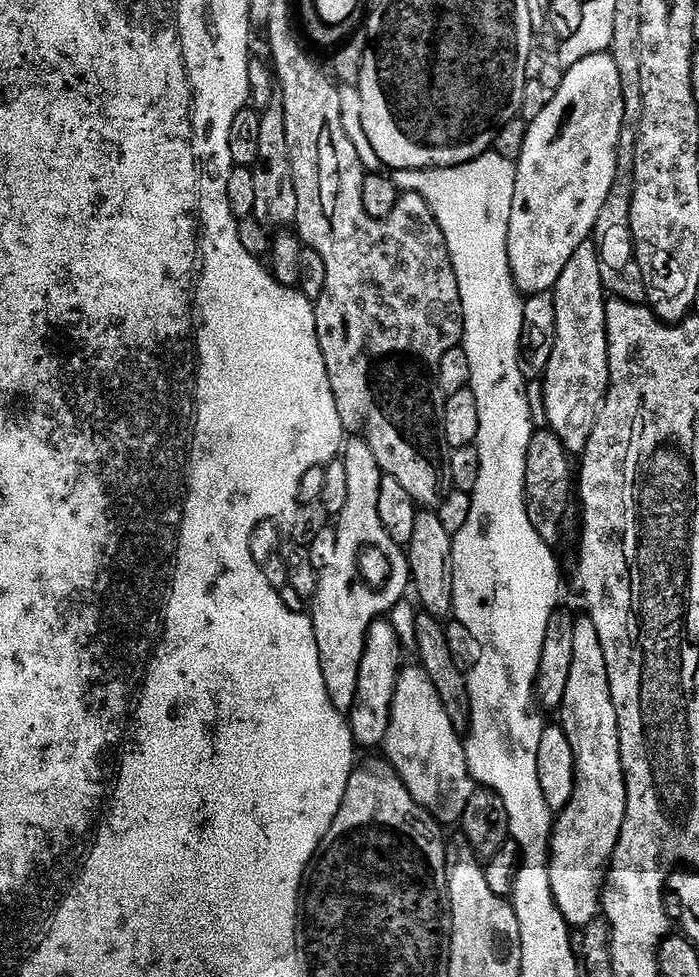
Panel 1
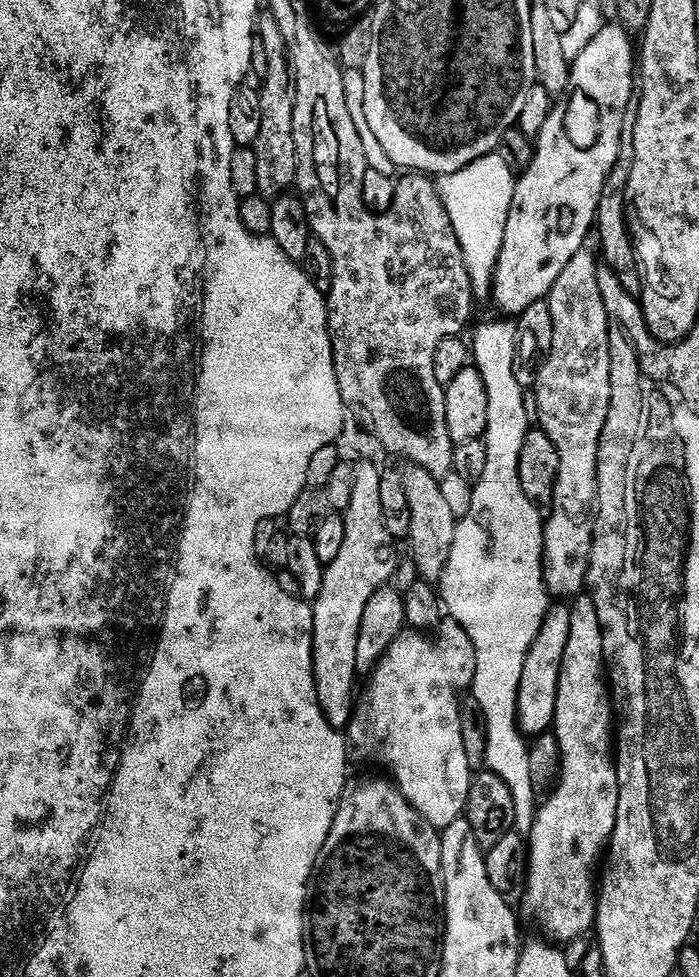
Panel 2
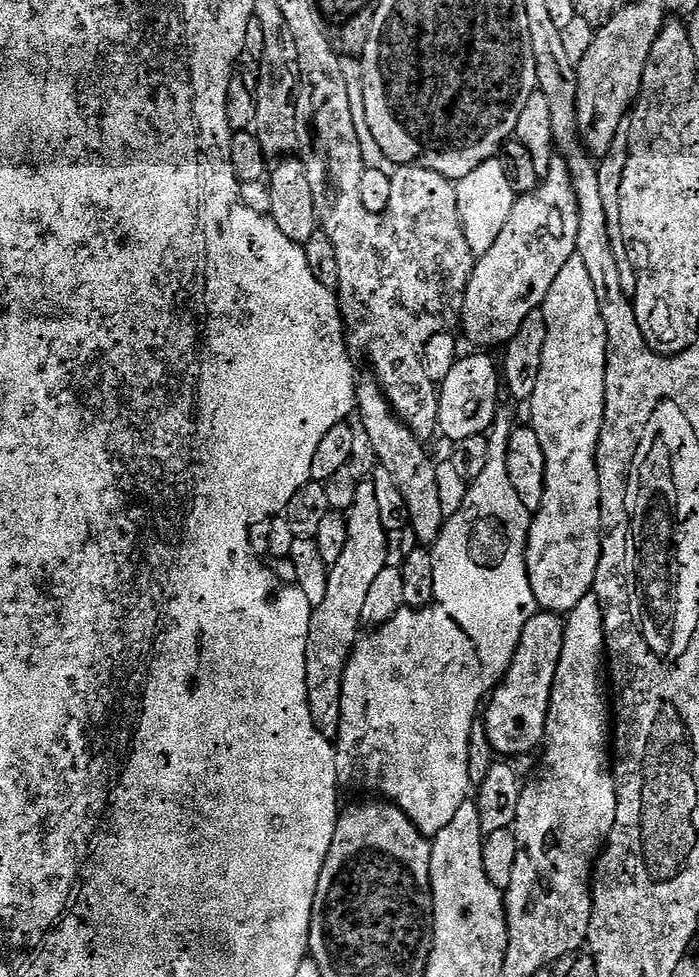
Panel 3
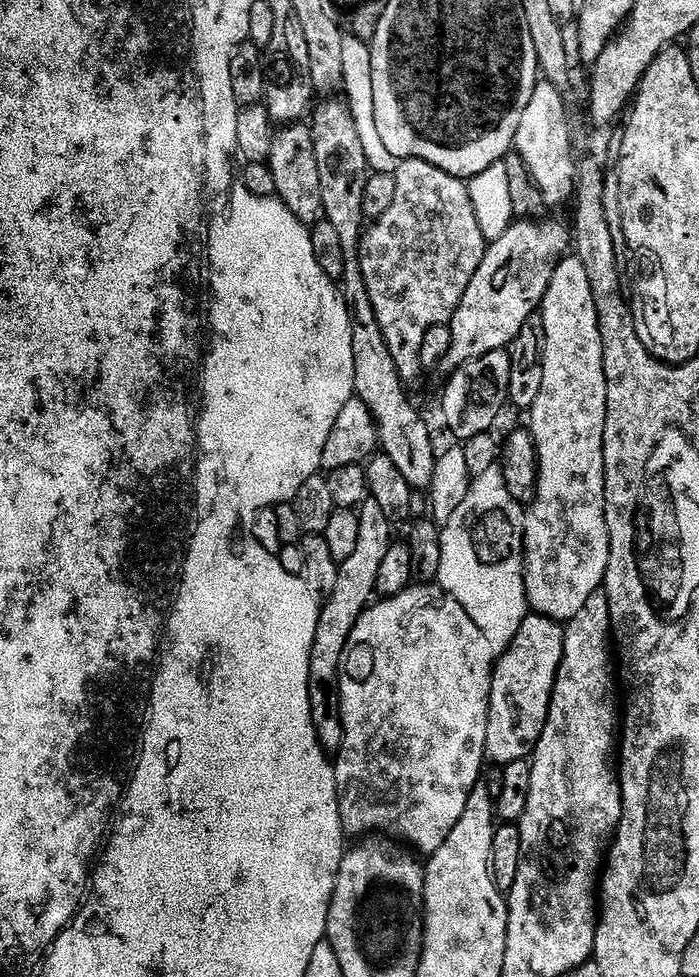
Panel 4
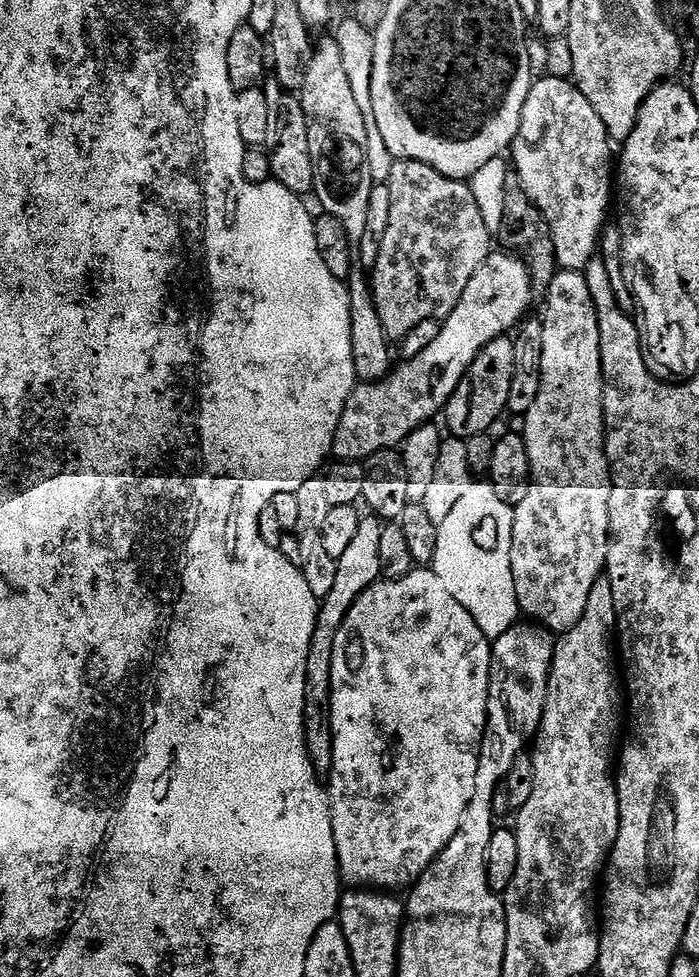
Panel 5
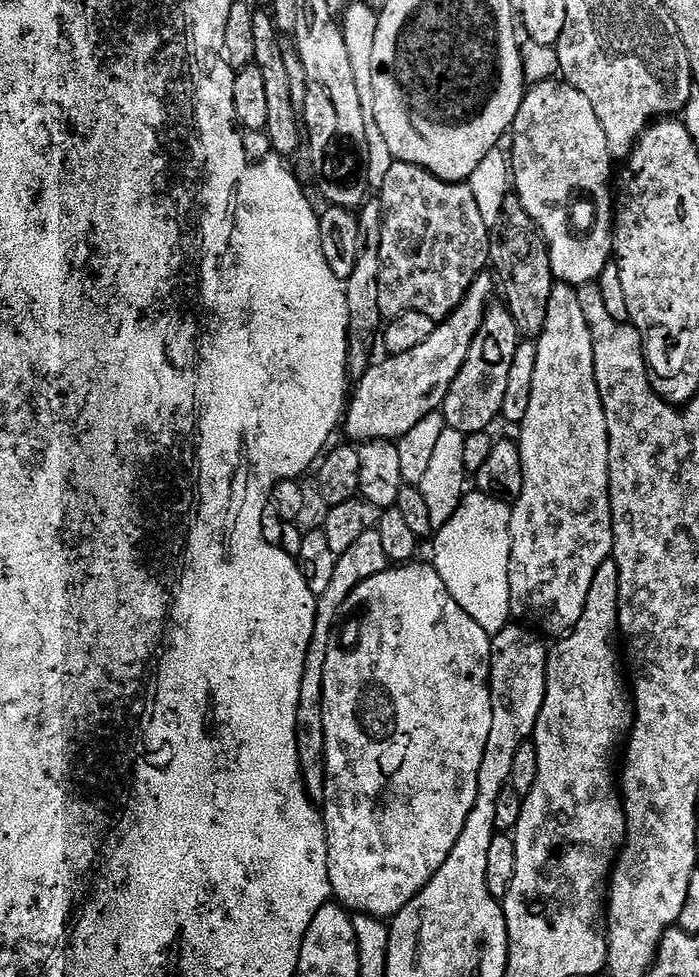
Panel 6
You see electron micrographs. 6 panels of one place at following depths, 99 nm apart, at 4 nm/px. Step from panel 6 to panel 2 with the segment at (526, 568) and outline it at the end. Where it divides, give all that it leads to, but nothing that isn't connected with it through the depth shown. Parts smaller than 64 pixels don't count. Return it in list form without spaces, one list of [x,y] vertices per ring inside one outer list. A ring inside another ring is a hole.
[[[581,250],[574,254],[574,258],[570,258],[566,270],[558,274],[558,282],[554,282],[546,298],[550,306],[550,318],[554,322],[554,346],[540,367],[534,389],[534,416],[540,419],[539,431],[546,433],[550,442],[554,442],[554,450],[558,450],[558,478],[554,486],[554,498],[544,520],[544,584],[548,587],[549,597],[564,602],[581,595],[588,582],[596,507],[598,446],[606,418],[610,414],[610,334],[602,290],[598,290],[597,267],[598,261],[588,250]]]

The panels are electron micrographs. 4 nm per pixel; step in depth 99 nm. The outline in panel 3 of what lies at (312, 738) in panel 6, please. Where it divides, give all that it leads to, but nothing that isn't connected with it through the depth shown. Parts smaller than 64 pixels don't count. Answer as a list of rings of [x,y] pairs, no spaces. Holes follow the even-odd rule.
[[[371,479],[360,480],[354,506],[350,506],[346,515],[346,550],[342,550],[342,558],[338,558],[338,562],[330,566],[326,598],[322,598],[322,602],[313,607],[310,634],[306,638],[306,690],[310,702],[310,718],[314,718],[316,729],[331,741],[335,741],[340,732],[344,671],[362,632],[360,619],[362,605],[366,603],[366,593],[369,592],[374,578],[378,578],[378,574],[382,574],[382,570],[390,564],[390,534],[382,526],[378,498],[374,494]]]

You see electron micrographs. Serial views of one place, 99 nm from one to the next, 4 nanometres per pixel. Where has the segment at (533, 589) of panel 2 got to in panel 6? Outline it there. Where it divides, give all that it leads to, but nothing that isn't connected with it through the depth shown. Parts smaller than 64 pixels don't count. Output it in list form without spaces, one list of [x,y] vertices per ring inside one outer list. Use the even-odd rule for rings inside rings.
[[[475,490],[465,495],[454,518],[435,533],[436,560],[434,567],[446,582],[446,590],[489,634],[501,632],[512,620],[510,610],[510,518],[511,507],[485,492]]]

